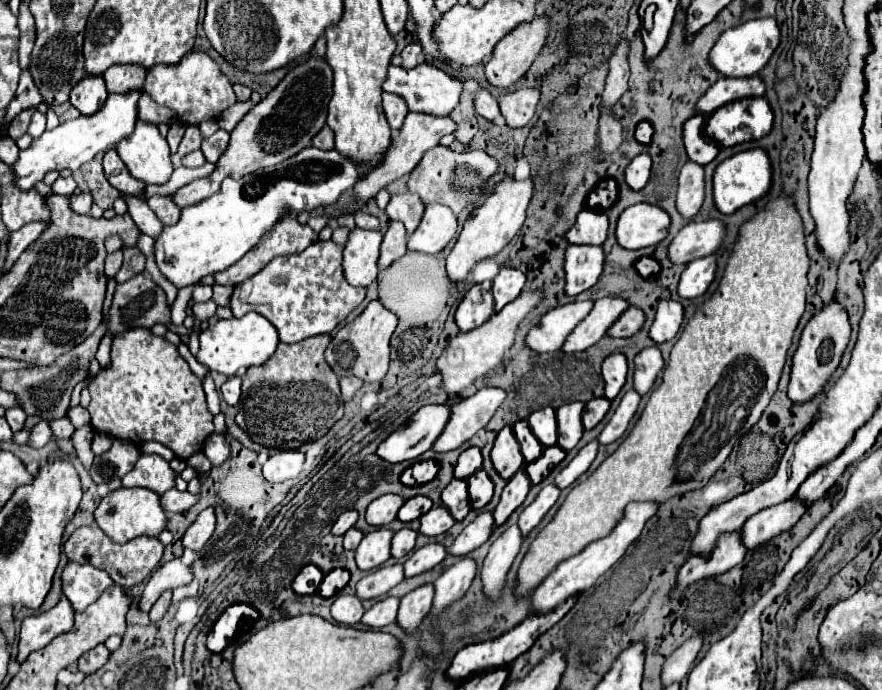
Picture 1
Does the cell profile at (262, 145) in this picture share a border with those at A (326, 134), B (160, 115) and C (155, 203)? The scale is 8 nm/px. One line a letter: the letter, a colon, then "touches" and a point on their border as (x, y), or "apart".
A: touches (316, 134)
B: apart
C: touches (175, 204)

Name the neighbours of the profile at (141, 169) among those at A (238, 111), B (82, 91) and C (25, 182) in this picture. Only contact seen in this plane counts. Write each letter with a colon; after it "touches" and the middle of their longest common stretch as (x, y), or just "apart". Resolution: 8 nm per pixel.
A: apart
B: apart
C: touches (127, 136)

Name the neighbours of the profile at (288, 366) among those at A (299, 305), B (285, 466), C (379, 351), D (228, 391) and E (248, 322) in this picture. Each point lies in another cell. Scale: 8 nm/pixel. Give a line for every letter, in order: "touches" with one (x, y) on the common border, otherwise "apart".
A: touches (304, 339)
B: touches (285, 450)
C: touches (328, 362)
D: touches (240, 393)
E: touches (267, 360)

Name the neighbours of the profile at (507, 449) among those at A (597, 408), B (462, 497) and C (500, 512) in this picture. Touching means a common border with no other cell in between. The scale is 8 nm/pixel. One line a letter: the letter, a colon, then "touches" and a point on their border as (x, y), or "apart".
A: apart
B: apart
C: touches (515, 472)

